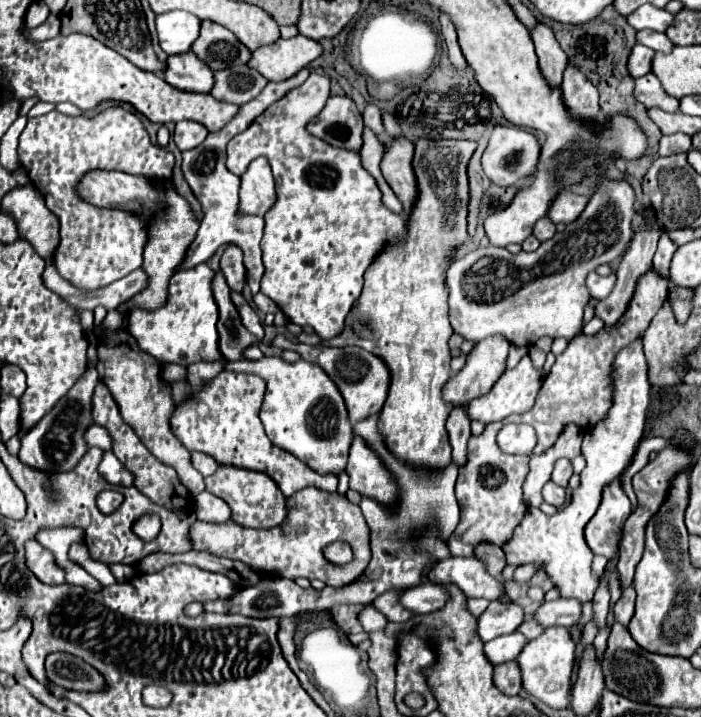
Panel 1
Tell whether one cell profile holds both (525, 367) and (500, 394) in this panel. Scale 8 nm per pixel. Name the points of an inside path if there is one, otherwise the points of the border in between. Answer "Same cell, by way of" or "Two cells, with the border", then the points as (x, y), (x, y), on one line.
Same cell, by way of (509, 379)

